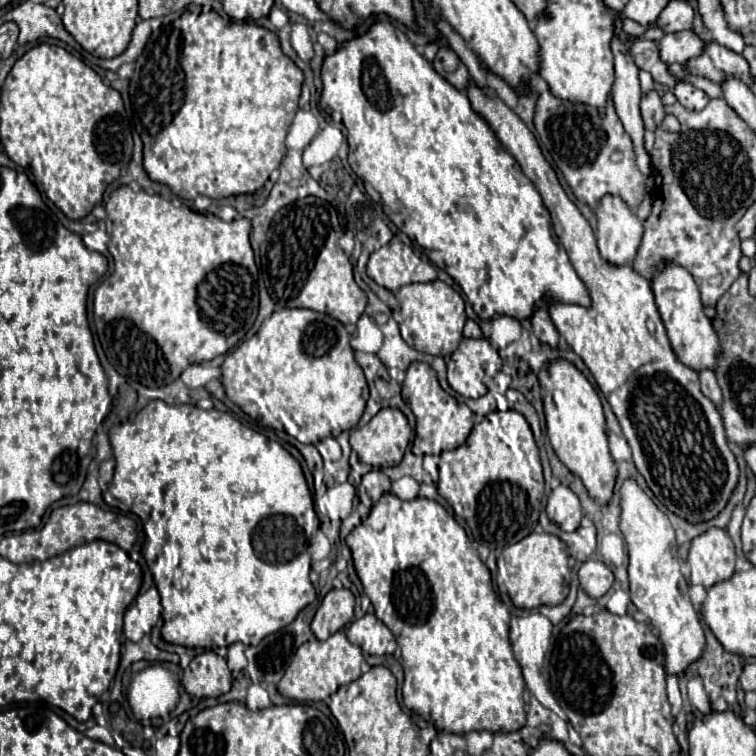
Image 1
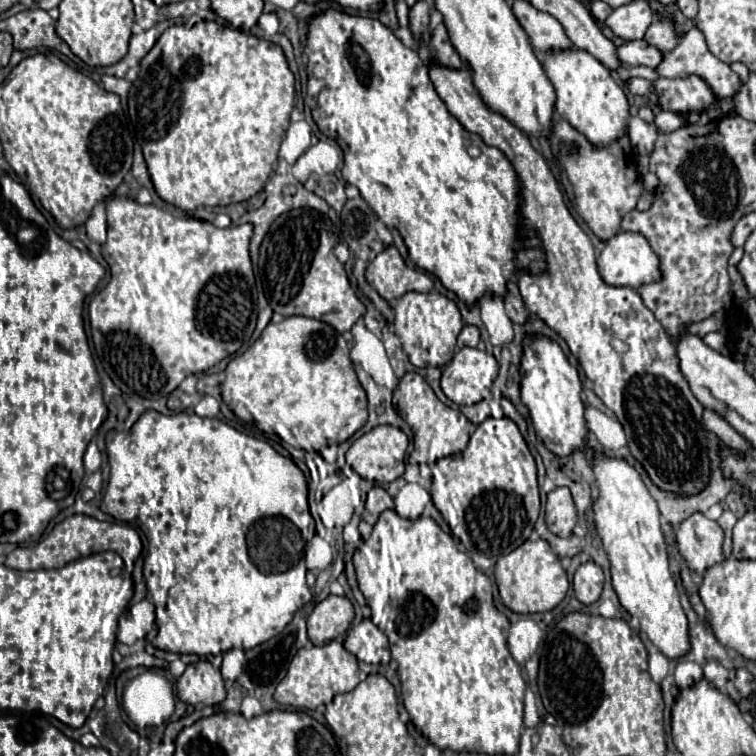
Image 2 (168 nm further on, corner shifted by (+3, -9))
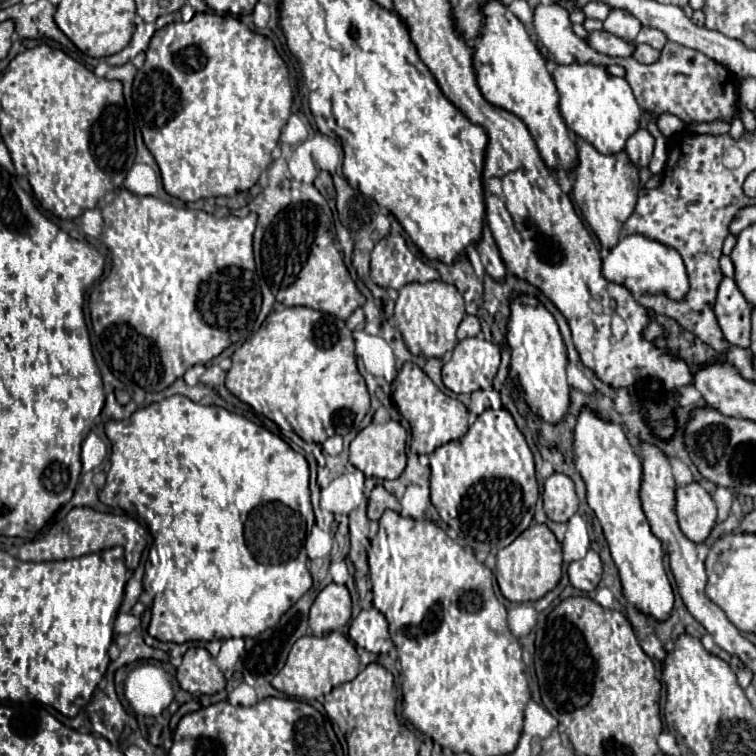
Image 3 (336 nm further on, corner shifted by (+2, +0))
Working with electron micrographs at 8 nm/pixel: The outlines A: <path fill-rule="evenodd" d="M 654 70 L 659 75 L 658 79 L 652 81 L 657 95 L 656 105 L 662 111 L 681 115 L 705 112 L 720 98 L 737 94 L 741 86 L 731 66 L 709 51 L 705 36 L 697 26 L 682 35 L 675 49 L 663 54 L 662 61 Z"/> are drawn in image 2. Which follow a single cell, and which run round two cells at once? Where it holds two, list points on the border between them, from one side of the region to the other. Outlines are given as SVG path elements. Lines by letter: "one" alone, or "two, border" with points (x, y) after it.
A: two, border (659, 77), (674, 78), (696, 74), (708, 84), (718, 99)

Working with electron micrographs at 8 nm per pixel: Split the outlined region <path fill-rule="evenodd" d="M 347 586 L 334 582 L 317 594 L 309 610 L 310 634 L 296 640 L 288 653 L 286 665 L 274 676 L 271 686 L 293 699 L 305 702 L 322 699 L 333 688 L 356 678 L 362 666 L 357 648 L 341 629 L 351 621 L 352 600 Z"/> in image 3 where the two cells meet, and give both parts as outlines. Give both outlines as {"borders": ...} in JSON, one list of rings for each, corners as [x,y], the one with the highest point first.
{"borders":[[[[334,582],[317,594],[309,610],[310,634],[322,637],[342,629],[352,616],[352,600],[347,586]]],[[[341,629],[333,630],[322,637],[311,634],[302,636],[290,649],[286,665],[274,676],[271,686],[293,699],[305,702],[322,699],[336,686],[356,678],[362,669],[358,656],[357,648]]]]}

